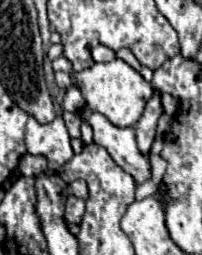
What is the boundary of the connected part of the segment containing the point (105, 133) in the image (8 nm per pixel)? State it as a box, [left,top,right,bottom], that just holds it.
[81,109,151,183]

